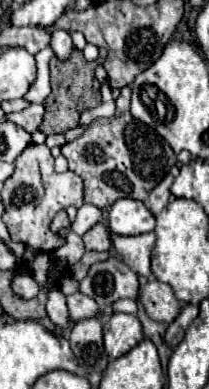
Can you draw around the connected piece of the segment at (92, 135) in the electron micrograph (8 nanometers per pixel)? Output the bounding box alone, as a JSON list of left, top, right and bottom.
[61,88,177,210]

